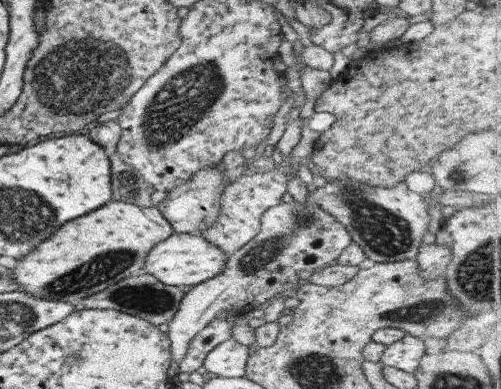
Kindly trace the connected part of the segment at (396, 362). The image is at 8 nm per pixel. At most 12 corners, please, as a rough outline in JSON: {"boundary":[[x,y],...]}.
{"boundary":[[405,334],[384,347],[383,365],[414,373],[422,339]]}

